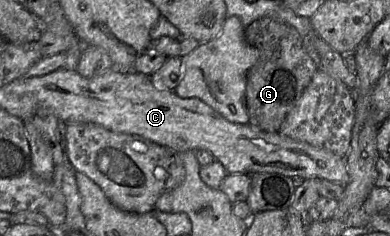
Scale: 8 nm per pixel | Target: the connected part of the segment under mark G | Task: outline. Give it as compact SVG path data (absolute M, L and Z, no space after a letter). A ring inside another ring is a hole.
M262 17L255 20L245 28L245 38L260 54L258 62L247 74L246 106L249 124L265 132L278 132L319 66L306 52L299 32L276 19Z

